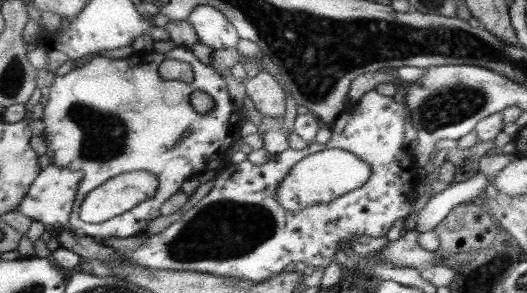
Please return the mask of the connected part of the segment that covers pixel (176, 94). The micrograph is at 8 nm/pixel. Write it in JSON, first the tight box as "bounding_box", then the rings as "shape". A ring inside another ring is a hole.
{"bounding_box":[44,46,241,239],"shape":[[[177,46],[168,53],[156,51],[147,52],[139,61],[132,58],[108,59],[108,57],[94,57],[90,63],[78,63],[68,73],[57,76],[50,87],[50,100],[44,108],[44,137],[48,141],[52,155],[52,163],[56,167],[64,167],[70,171],[82,171],[82,178],[78,182],[76,199],[70,210],[68,229],[76,235],[86,235],[95,239],[117,237],[127,238],[145,231],[152,219],[160,216],[160,206],[172,194],[181,190],[184,181],[196,177],[205,170],[213,159],[224,157],[230,145],[241,137],[241,111],[234,105],[228,91],[229,78],[216,71],[214,67],[202,64],[192,52],[191,48]],[[166,59],[175,59],[189,63],[194,73],[194,81],[186,83],[182,80],[163,79],[158,74],[160,64]],[[193,91],[204,91],[214,100],[212,110],[200,114],[190,103]],[[130,171],[148,171],[158,179],[158,190],[154,196],[140,202],[130,211],[124,212],[112,220],[102,223],[84,223],[80,221],[80,204],[91,189],[98,187],[104,181]]]}

